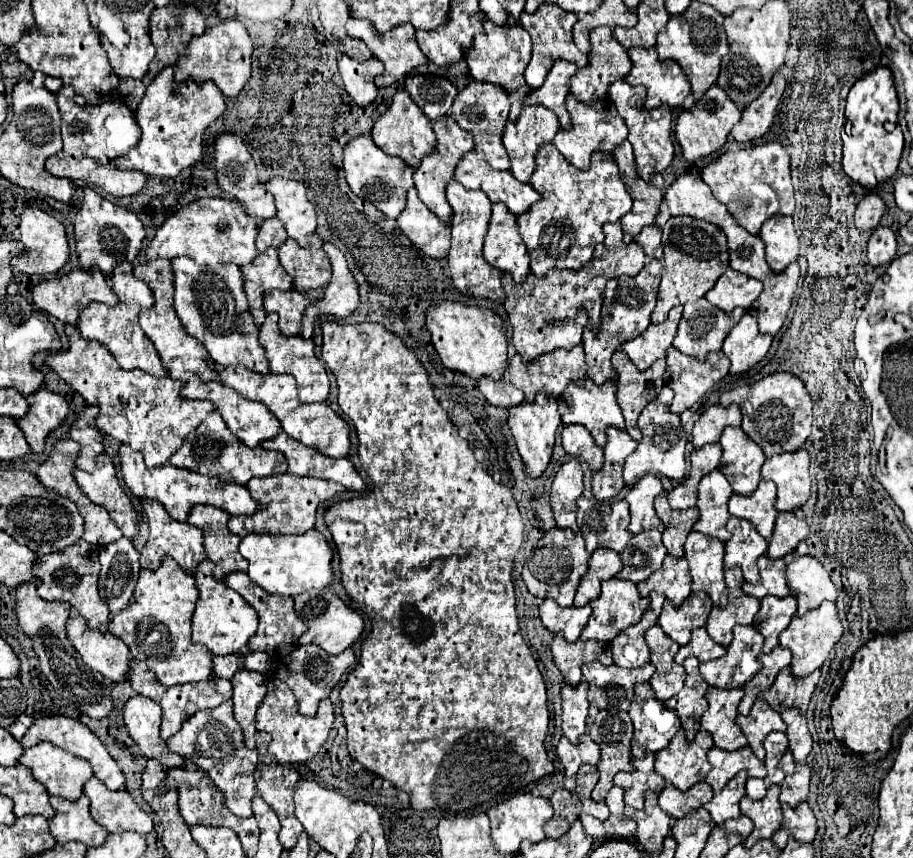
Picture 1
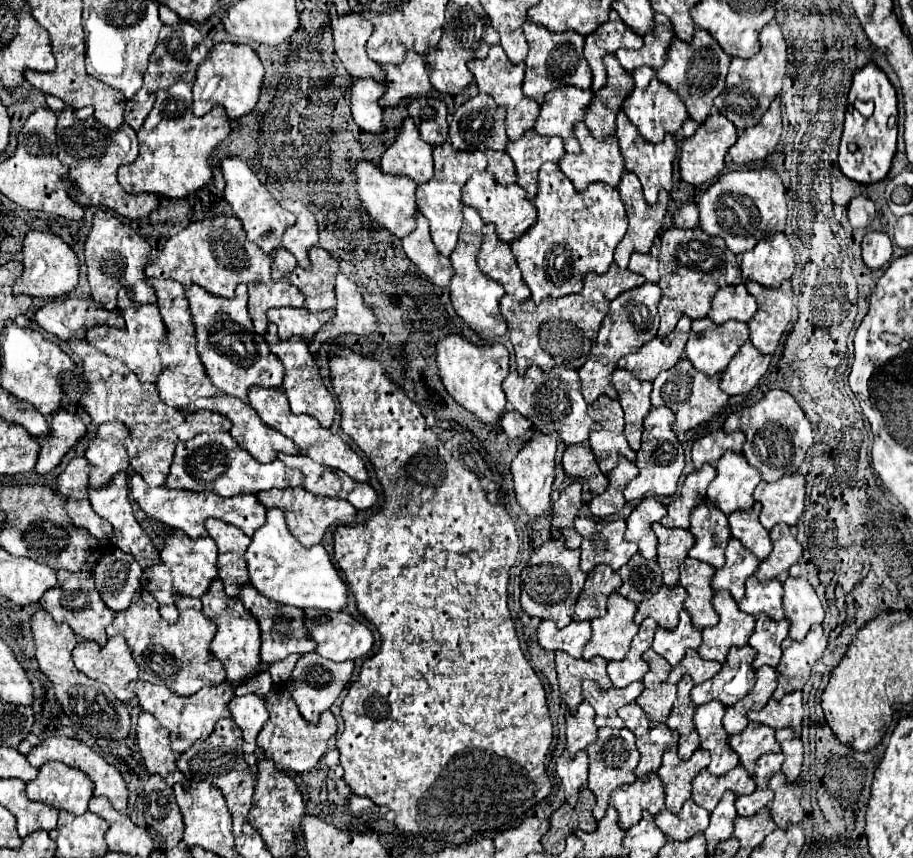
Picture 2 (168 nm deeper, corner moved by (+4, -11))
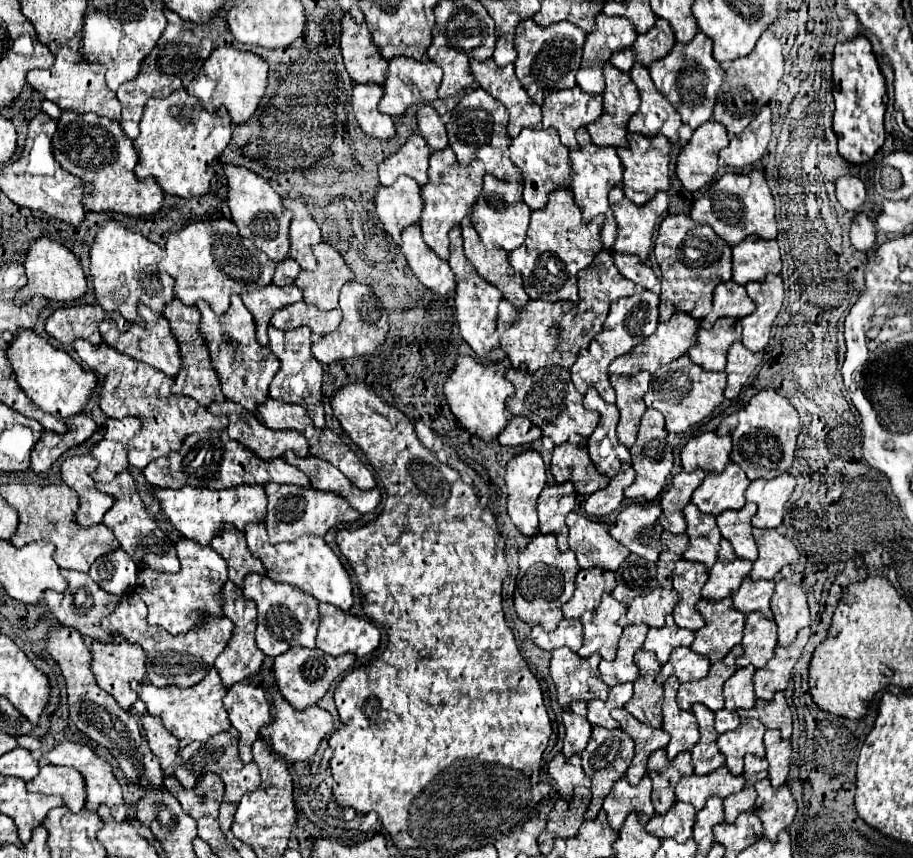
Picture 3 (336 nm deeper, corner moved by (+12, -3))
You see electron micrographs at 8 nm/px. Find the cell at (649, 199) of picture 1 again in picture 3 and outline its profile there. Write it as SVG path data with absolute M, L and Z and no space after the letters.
M615 186L609 192L609 206L613 210L613 218L617 222L617 238L613 244L613 252L617 254L635 254L641 260L645 260L649 256L651 250L651 236L653 236L653 228L657 226L657 222L661 220L661 216L665 216L667 212L667 194L665 192L657 192L645 206L635 206L625 194L621 186Z

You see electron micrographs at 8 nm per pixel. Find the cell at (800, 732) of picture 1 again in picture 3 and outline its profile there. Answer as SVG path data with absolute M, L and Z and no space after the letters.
M767 730L765 732L765 750L767 750L767 762L769 762L769 780L771 786L777 788L785 784L785 778L789 774L791 766L791 740L783 740L781 732Z

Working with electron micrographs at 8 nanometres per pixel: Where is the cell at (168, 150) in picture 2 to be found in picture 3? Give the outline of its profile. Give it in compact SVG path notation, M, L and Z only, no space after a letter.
M175 90L167 98L149 98L141 118L141 134L133 146L139 154L135 166L137 180L155 178L163 192L175 196L201 196L209 192L211 178L215 176L211 162L221 156L231 140L231 120L225 108L209 114L203 106L187 94L187 90Z

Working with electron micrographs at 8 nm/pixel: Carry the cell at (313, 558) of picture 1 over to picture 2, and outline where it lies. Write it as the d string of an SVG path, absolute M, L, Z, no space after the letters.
M279 508L267 510L265 524L257 528L257 532L251 536L251 546L247 548L245 560L251 584L263 596L275 602L331 612L341 612L347 606L347 584L341 580L323 544L317 544L313 548L301 548L301 544L293 540L291 532L287 530L285 516Z

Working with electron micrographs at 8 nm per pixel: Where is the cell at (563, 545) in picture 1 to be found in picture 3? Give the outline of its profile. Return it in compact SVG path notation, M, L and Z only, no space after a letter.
M537 534L531 538L529 546L519 556L519 574L515 588L515 610L517 616L527 624L541 624L545 632L557 628L563 618L561 606L575 592L575 576L579 572L579 564L571 550L557 550L553 534Z

